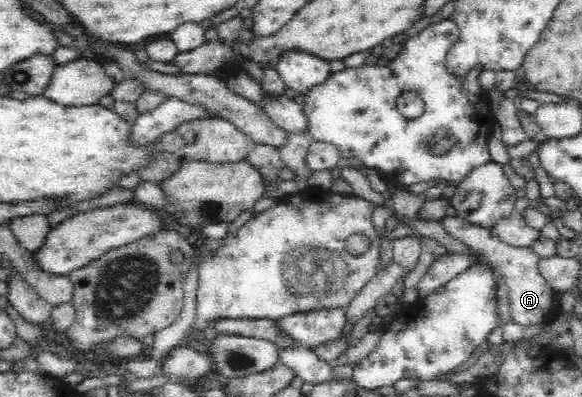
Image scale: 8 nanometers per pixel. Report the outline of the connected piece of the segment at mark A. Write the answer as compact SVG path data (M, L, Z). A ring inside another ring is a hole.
M452 217L443 218L443 225L447 232L463 242L468 247L483 251L485 259L493 266L507 287L507 301L509 301L509 317L523 327L543 324L543 319L549 318L553 309L552 289L546 284L540 271L540 260L531 248L513 248L500 240L491 240L489 231L467 226L465 222L453 220Z

